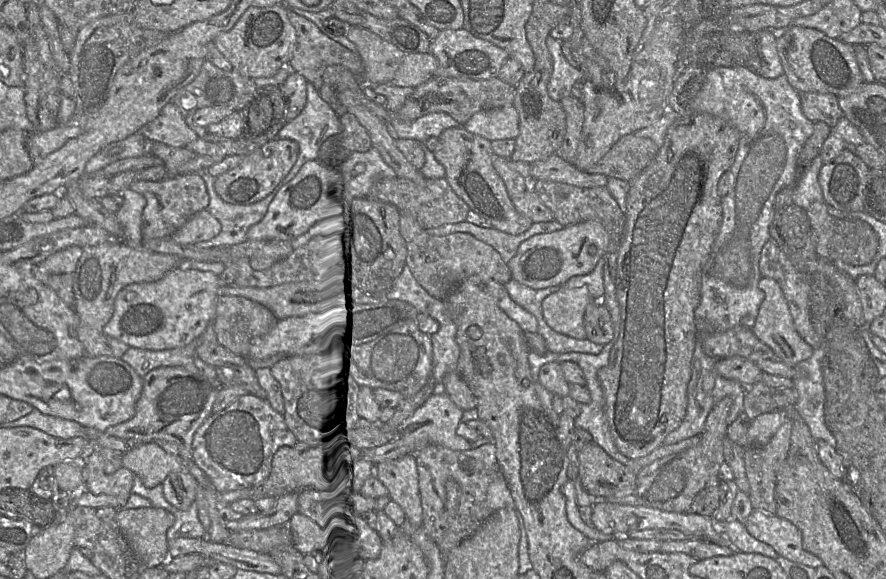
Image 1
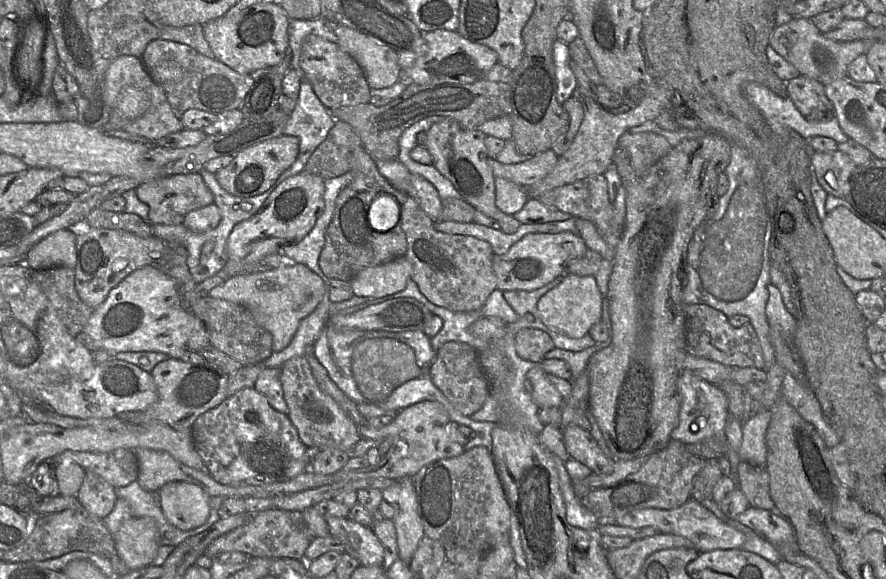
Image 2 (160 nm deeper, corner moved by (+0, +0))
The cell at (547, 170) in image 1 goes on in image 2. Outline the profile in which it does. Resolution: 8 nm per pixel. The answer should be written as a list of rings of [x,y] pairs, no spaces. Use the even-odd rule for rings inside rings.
[[[551,149],[536,154],[517,164],[503,164],[489,157],[489,164],[496,178],[504,178],[528,187],[546,177],[555,167],[559,156]]]

